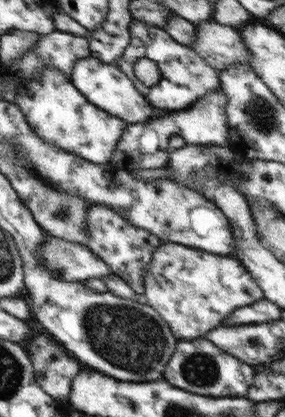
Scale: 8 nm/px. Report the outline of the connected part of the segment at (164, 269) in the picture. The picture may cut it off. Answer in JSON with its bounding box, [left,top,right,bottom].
[144,242,264,340]

